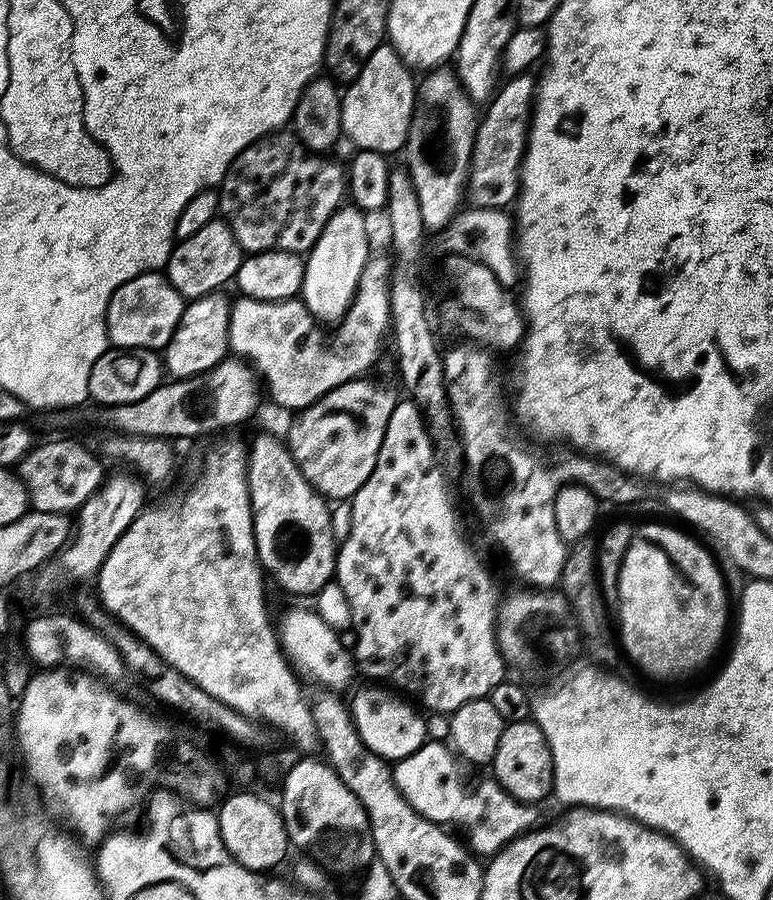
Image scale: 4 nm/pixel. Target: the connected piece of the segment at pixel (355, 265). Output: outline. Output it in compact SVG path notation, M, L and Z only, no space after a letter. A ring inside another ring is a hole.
M355 206L338 208L323 228L318 242L305 257L300 299L313 319L319 323L339 323L352 304L362 270L372 255L366 220L367 215Z

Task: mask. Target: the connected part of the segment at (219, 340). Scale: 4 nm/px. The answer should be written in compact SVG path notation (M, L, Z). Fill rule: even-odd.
M223 291L211 292L209 296L185 303L184 312L176 328L179 334L172 336L162 349L162 364L169 377L187 382L192 380L191 376L200 378L229 355L228 327L232 305L229 297L224 295Z

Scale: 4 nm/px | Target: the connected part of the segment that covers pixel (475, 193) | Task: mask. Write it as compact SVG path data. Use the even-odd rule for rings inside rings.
M509 75L479 117L466 185L466 200L471 207L507 209L520 191L520 164L528 145L528 123L536 98L537 81L530 76Z

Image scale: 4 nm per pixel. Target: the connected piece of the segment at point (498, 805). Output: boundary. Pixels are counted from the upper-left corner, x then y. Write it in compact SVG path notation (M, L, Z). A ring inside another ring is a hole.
M429 739L408 757L395 761L392 780L402 798L406 798L409 806L422 814L422 818L441 826L461 828L468 835L467 847L480 858L495 856L511 840L517 840L541 823L536 804L515 800L494 778L480 780L471 788L464 781L460 767L461 761L447 743Z

